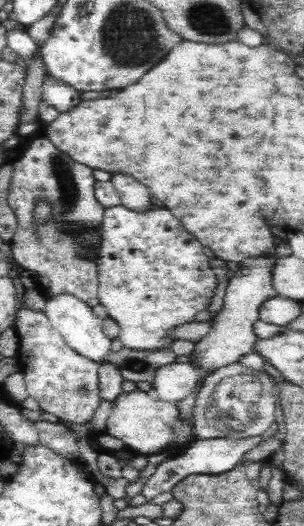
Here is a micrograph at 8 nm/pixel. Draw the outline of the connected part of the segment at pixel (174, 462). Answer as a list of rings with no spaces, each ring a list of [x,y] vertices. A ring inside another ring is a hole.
[[[261,435],[250,440],[198,440],[186,446],[185,450],[173,455],[171,458],[162,461],[156,468],[154,474],[142,486],[141,494],[147,503],[152,503],[157,494],[170,490],[180,484],[187,476],[196,476],[196,474],[209,474],[210,476],[222,476],[228,474],[230,470],[234,470],[245,452],[251,448],[258,446],[262,442]]]

